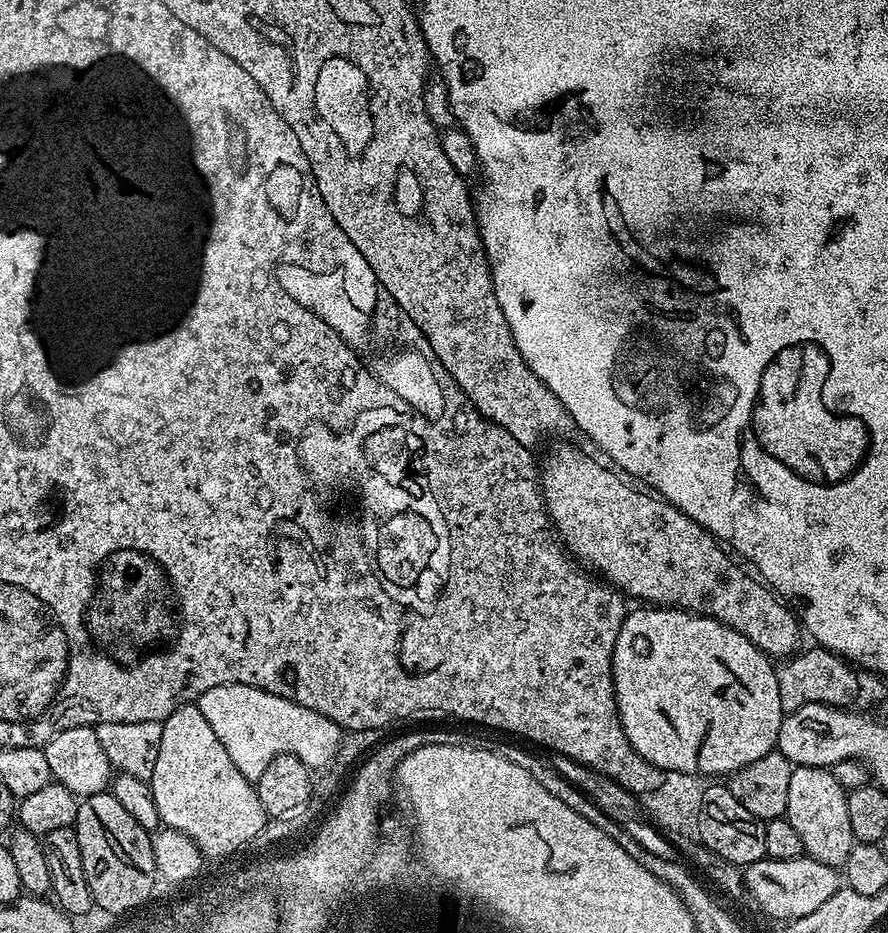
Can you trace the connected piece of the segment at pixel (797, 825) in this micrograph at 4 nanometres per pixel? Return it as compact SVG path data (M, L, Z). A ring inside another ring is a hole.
M793 767L786 802L786 818L790 826L794 826L798 838L802 838L805 853L834 869L844 865L854 843L850 830L850 814L846 810L847 801L848 792L838 784L829 769Z

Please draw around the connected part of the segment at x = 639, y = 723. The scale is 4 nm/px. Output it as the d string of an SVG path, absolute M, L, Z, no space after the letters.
M636 606L636 609L625 615L622 626L618 630L618 642L614 642L612 655L612 677L616 691L616 709L622 722L622 730L634 746L634 750L646 762L660 768L666 774L670 772L687 772L699 774L704 778L724 778L733 772L741 772L746 766L758 762L766 754L770 754L778 742L778 730L785 718L782 698L778 698L778 678L773 661L750 642L738 630L718 622L712 616L701 616L698 612L689 612L682 608L665 608L663 606Z

